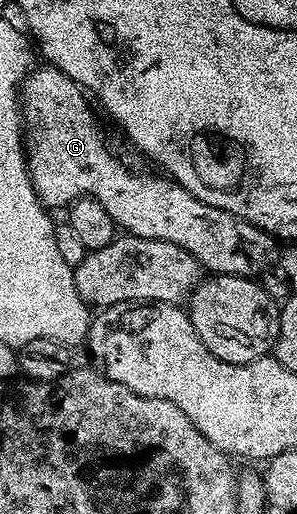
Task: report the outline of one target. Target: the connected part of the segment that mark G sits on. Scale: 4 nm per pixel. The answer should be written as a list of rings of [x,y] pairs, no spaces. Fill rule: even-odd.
[[[42,63],[39,69],[38,66],[31,68],[21,83],[20,121],[24,126],[26,167],[30,171],[30,182],[34,184],[36,195],[47,210],[65,210],[79,197],[91,197],[96,199],[96,203],[100,203],[100,207],[104,207],[104,211],[108,211],[108,215],[112,215],[115,226],[123,234],[176,243],[176,247],[184,247],[188,255],[195,257],[203,270],[214,275],[226,273],[230,277],[253,278],[258,275],[254,273],[261,274],[277,258],[280,252],[279,242],[246,218],[237,217],[228,211],[220,211],[220,207],[204,204],[165,175],[141,177],[140,174],[133,173],[110,150],[110,145],[106,142],[89,103],[91,104],[82,86],[68,79],[64,71],[49,63]]]

